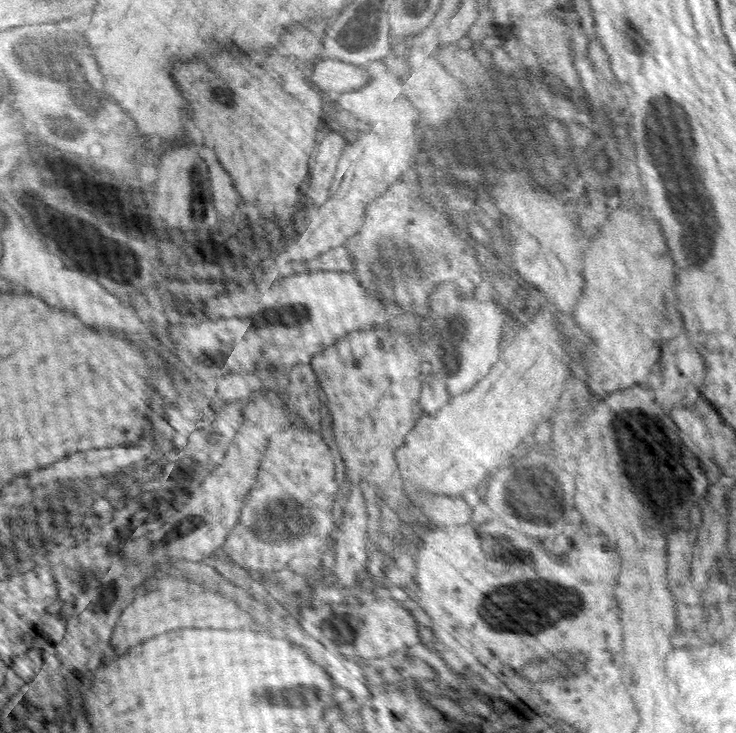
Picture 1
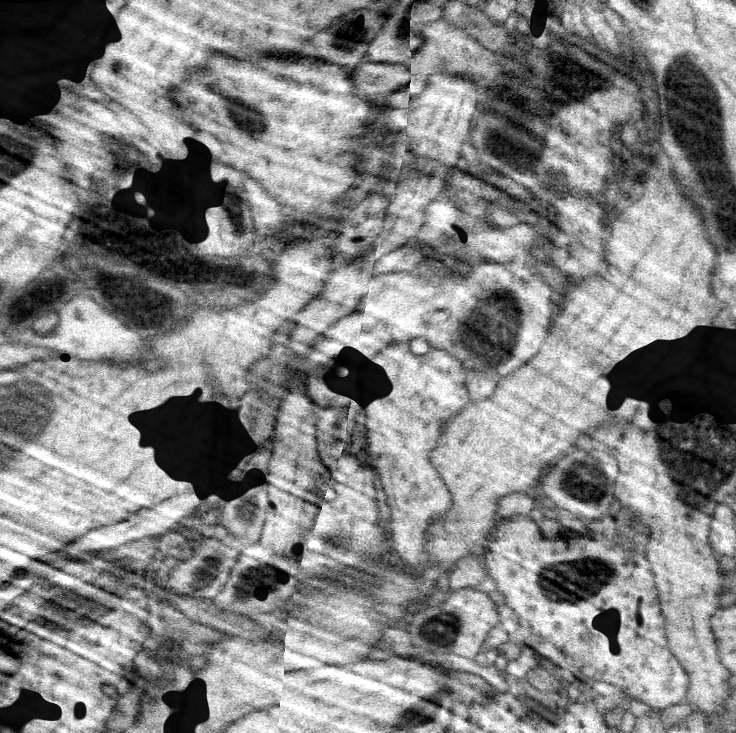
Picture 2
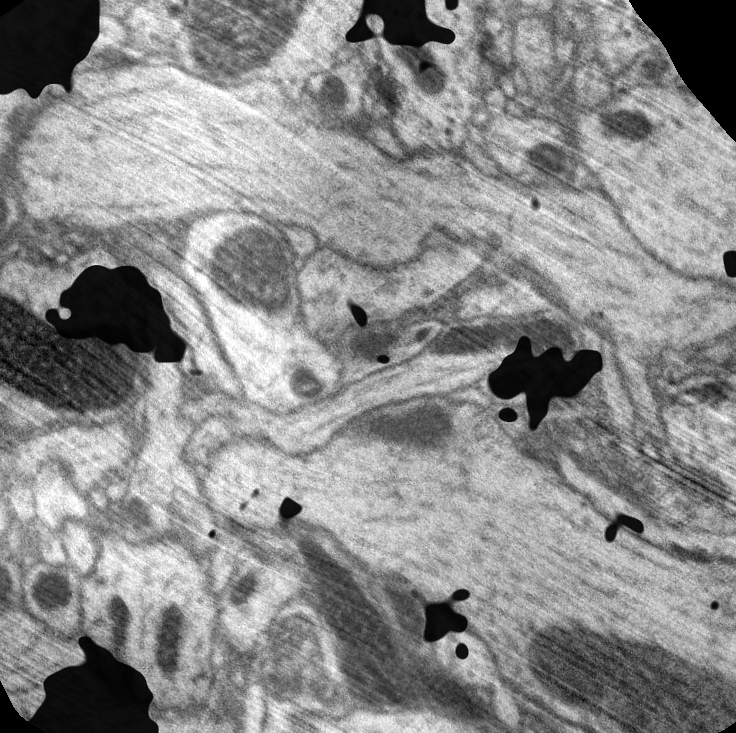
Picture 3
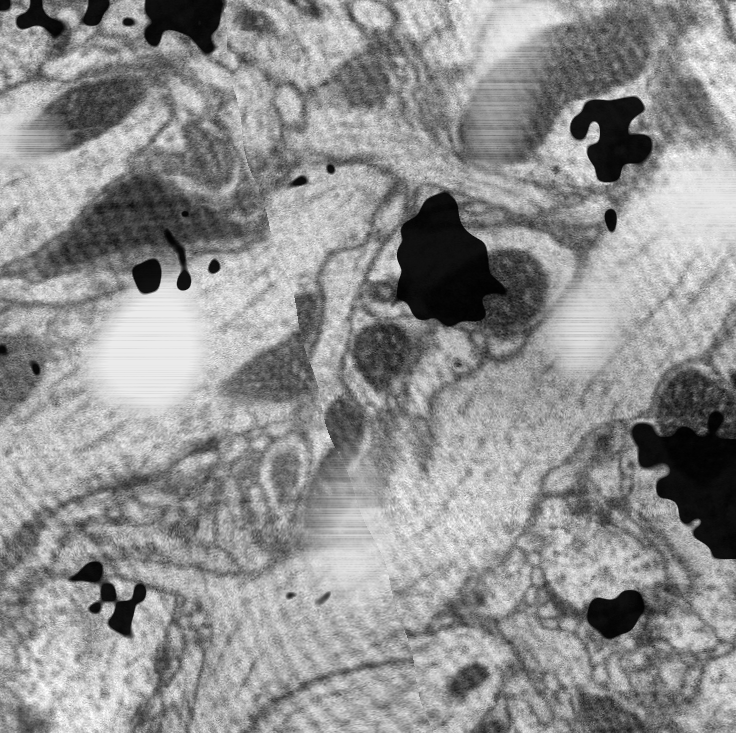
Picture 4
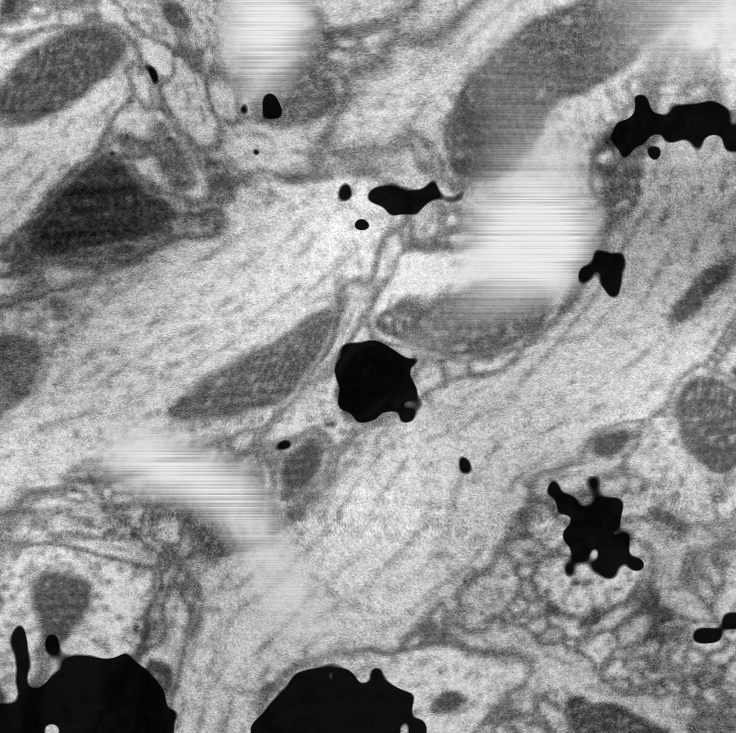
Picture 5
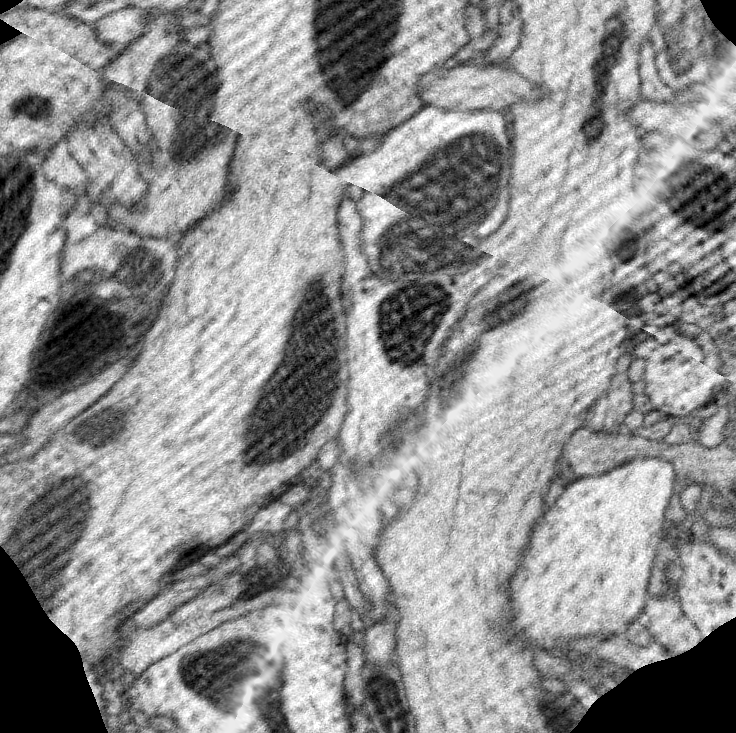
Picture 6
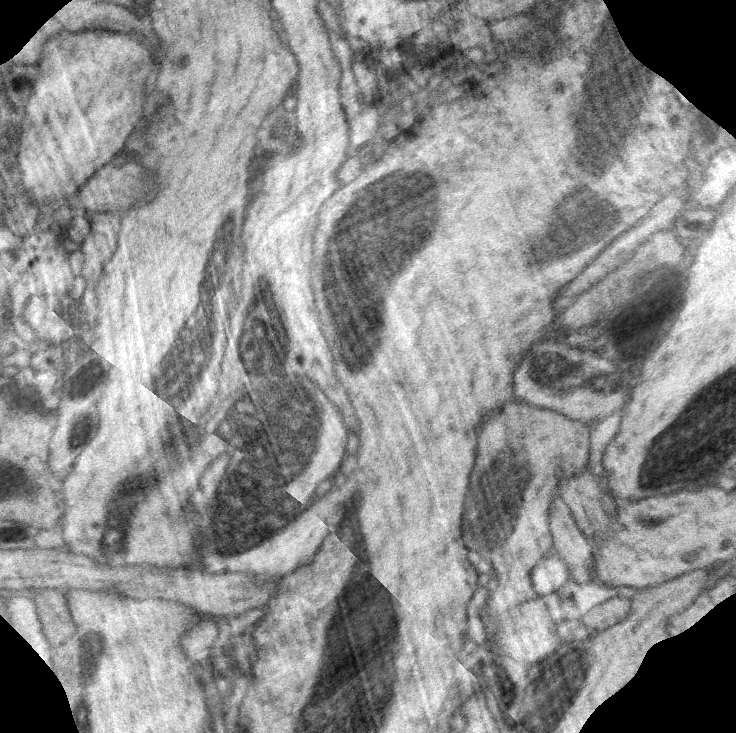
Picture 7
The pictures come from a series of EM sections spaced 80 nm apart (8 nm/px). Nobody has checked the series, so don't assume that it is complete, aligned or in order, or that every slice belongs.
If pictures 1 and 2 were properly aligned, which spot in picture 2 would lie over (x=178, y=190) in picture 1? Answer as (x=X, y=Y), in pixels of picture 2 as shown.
(x=215, y=225)

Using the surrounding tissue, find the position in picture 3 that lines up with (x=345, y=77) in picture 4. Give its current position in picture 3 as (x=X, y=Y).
(x=151, y=549)

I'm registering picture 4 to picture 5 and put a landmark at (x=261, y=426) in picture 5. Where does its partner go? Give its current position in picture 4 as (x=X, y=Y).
(x=289, y=423)

